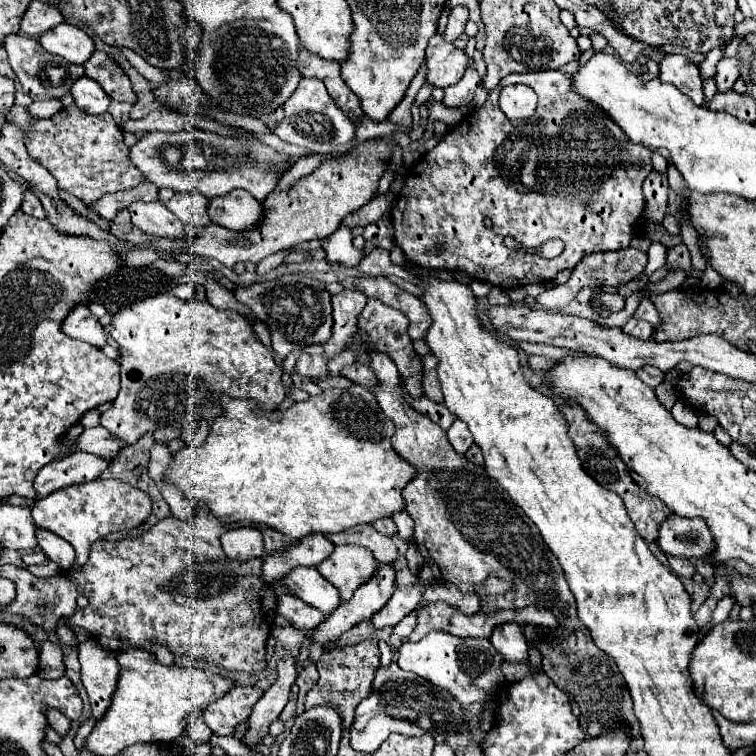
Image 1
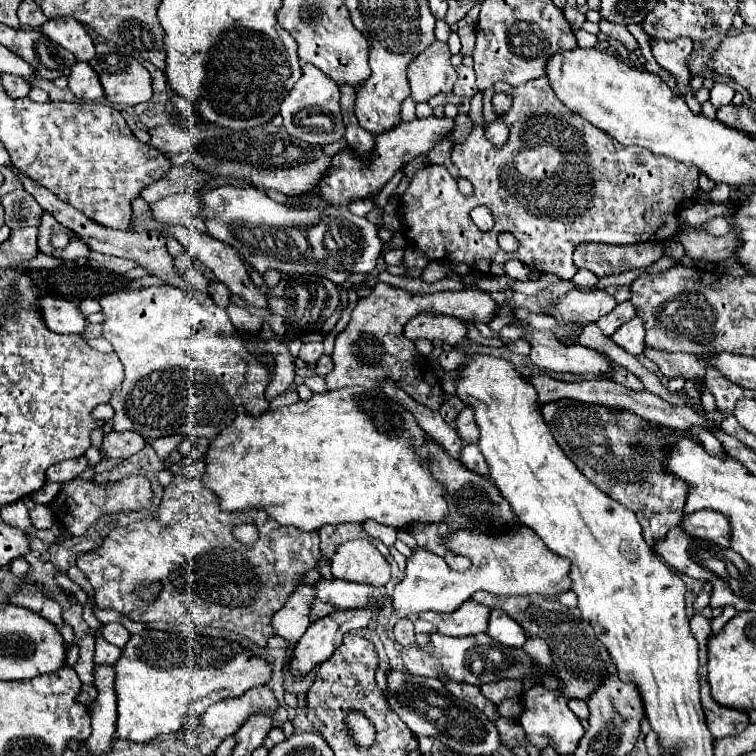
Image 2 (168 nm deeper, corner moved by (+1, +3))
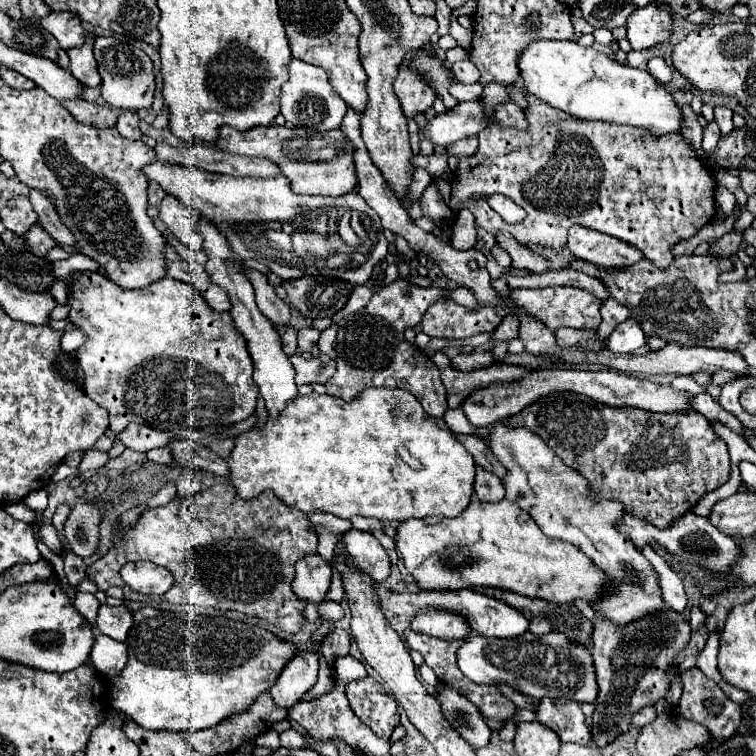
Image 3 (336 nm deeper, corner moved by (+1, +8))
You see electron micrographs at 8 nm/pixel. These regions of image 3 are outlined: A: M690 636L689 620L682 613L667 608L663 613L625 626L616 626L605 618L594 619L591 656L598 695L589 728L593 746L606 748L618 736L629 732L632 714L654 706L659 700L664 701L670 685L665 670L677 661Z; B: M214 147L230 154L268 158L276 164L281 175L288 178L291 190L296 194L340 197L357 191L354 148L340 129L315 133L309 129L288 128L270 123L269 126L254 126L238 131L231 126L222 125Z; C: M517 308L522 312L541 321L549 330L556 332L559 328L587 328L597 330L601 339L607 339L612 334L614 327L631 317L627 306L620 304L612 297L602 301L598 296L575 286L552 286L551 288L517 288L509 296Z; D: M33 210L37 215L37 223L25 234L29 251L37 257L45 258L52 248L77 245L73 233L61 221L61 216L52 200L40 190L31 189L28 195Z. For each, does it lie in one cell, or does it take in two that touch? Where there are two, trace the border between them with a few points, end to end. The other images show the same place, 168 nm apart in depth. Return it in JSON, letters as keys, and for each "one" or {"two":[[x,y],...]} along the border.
{"A":"one","B":"one","C":{"two":[[602,301],[599,310],[601,321],[597,329]]},"D":{"two":[[37,223],[49,234],[61,244]]}}

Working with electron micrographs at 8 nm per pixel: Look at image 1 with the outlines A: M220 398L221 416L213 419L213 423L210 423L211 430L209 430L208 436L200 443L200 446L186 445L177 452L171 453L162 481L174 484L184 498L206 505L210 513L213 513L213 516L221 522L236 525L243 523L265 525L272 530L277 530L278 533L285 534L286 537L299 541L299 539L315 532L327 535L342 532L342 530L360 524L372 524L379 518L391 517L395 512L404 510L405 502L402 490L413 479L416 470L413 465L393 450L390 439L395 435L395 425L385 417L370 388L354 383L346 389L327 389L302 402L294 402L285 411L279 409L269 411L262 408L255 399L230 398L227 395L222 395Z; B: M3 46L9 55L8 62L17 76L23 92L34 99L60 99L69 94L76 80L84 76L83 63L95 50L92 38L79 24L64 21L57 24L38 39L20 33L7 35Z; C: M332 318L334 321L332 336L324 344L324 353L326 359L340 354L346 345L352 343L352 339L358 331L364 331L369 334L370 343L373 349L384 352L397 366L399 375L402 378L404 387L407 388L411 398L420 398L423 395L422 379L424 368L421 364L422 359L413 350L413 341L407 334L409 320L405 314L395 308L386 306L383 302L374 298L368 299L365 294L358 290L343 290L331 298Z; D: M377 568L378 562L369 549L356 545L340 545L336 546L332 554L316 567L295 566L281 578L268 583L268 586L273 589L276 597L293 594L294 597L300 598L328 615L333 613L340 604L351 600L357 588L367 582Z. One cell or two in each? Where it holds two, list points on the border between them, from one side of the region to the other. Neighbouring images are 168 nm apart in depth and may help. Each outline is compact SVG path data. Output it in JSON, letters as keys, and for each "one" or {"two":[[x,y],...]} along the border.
{"A":"one","B":{"two":[[38,39],[40,44],[49,53],[61,56],[70,63],[81,65]]},"C":{"two":[[368,299],[358,316],[358,330]]},"D":{"two":[[316,567],[336,589],[340,603]]}}

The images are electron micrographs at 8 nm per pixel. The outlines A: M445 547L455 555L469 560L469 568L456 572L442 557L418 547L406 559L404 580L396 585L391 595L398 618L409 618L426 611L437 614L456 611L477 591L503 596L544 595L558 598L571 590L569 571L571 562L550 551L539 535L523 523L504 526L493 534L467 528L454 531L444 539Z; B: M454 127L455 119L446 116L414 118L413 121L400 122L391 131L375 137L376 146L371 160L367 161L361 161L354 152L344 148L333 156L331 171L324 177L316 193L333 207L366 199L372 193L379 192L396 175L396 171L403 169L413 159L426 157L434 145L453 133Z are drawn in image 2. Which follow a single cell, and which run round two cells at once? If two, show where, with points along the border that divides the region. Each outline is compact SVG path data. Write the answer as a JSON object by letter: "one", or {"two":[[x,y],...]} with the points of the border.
{"A":"one","B":"one"}

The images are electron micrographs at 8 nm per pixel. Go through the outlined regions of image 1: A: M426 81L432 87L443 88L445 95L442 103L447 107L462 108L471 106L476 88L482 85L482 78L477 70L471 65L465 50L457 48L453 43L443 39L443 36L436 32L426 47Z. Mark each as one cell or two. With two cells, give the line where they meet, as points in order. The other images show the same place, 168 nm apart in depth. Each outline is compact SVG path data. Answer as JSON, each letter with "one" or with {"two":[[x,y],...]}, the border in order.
{"A":{"two":[[470,63],[461,77],[444,89]]}}

